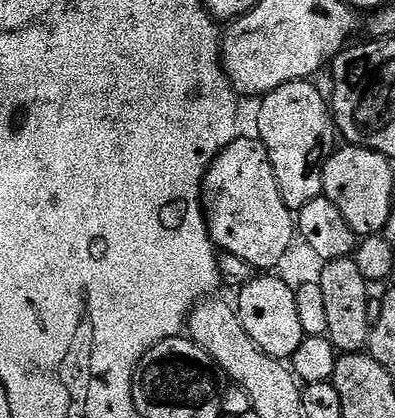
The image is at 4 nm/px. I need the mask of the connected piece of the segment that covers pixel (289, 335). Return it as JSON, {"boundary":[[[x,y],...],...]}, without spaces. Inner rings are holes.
{"boundary":[[[255,276],[237,291],[236,309],[238,319],[248,332],[248,336],[269,358],[279,360],[293,359],[296,348],[300,348],[304,337],[300,328],[300,316],[296,313],[295,287],[289,286],[282,278],[274,276]]]}

